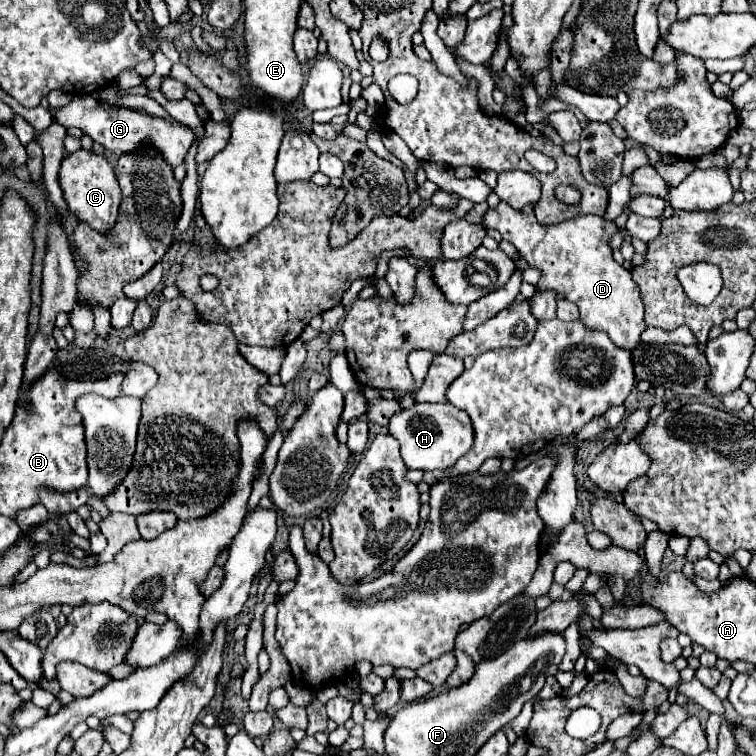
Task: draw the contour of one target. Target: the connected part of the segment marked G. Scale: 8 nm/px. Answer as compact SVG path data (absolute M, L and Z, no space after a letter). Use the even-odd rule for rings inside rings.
M91 95L73 97L65 107L53 109L53 119L67 129L69 127L83 129L85 135L89 135L93 141L99 141L105 149L115 151L117 155L127 153L127 151L137 151L141 145L151 145L167 159L167 163L171 167L177 167L183 161L183 157L187 155L187 151L195 139L191 127L187 127L187 125L167 123L159 117L147 115L143 111L131 111L125 107L113 109L113 105L103 105L97 99L93 99Z

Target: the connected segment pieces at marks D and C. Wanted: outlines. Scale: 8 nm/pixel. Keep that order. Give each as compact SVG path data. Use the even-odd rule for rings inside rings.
M501 201L495 209L487 211L485 227L497 229L503 239L517 247L531 267L541 269L543 277L537 291L555 289L565 299L573 301L581 313L579 321L591 329L607 333L617 347L629 351L639 343L641 333L647 329L645 309L639 289L631 279L631 271L613 259L609 241L619 231L613 221L605 221L597 215L577 215L557 225L541 225L535 219L533 205L513 209Z
M83 147L75 153L69 153L61 161L59 183L65 193L67 207L71 213L77 215L77 219L91 223L91 227L95 227L97 231L103 231L103 233L107 233L113 227L117 213L119 213L121 191L119 191L119 183L117 183L113 165L109 163L109 159L105 155L99 155L95 151L87 151Z

